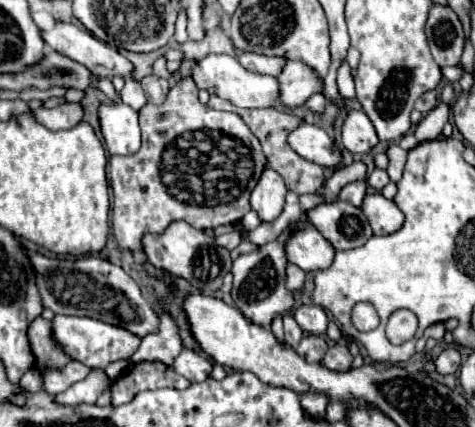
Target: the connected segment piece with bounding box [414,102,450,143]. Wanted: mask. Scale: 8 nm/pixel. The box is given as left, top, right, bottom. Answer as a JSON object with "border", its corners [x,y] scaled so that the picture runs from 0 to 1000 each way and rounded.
{"border":[[[924,241],[878,293],[872,311],[876,326],[882,326],[880,330],[886,335],[920,323],[945,281],[945,262],[947,251],[943,244]]]}

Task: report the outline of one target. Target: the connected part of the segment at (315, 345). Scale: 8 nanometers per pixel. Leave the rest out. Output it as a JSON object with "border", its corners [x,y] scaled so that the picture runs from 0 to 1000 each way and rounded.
{"border":[[[642,785],[621,817],[646,850],[676,850],[688,822],[688,803],[676,785]]]}

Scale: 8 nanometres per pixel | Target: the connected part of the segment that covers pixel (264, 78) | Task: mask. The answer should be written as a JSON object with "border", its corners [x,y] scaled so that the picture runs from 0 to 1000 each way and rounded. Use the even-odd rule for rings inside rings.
{"border":[[[436,129],[419,143],[406,162],[406,185],[415,190],[419,208],[436,208],[448,222],[461,222],[486,237],[499,251],[537,251],[537,255],[566,255],[587,246],[587,190],[566,176],[545,176],[507,157],[499,133],[482,129]]]}

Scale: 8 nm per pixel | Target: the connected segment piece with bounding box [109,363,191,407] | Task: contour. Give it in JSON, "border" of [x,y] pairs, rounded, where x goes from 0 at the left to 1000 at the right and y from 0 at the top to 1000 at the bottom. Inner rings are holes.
{"border":[[[284,850],[272,855],[238,897],[234,897],[234,948],[272,944],[293,916],[322,911],[394,911],[402,897],[389,883],[373,883],[360,859],[343,850]]]}

